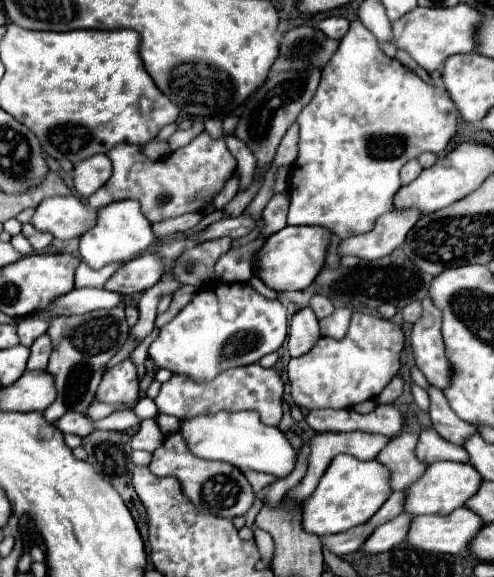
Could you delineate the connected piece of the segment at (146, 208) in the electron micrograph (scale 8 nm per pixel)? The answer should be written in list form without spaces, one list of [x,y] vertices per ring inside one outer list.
[[[202,131],[186,147],[174,151],[162,161],[144,157],[136,145],[118,145],[106,155],[114,167],[112,177],[88,199],[88,205],[92,209],[100,209],[112,201],[134,199],[142,205],[142,213],[150,223],[196,211],[204,199],[220,193],[220,189],[236,169],[236,159],[226,149],[224,139],[210,139],[206,131]]]

